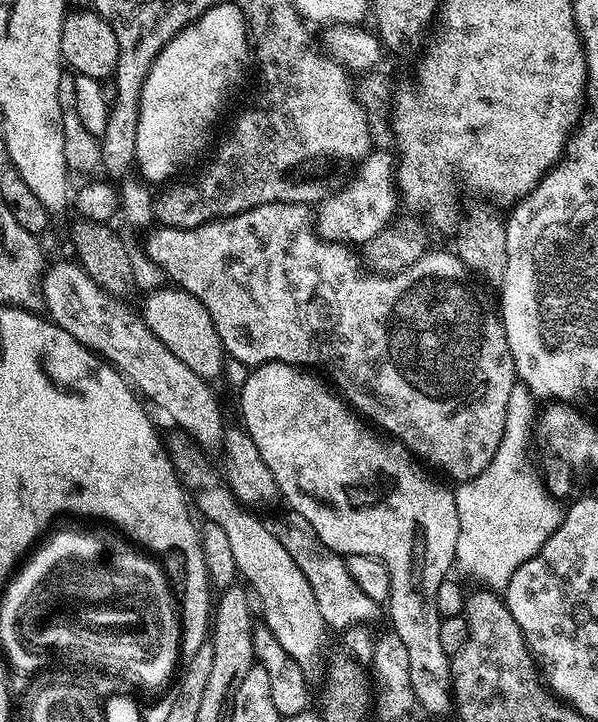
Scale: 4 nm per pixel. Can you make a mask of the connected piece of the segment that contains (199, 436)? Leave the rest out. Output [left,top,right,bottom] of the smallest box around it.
[42,262,226,454]

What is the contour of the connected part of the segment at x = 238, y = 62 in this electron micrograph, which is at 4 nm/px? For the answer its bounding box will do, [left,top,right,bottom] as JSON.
[135,2,250,185]

